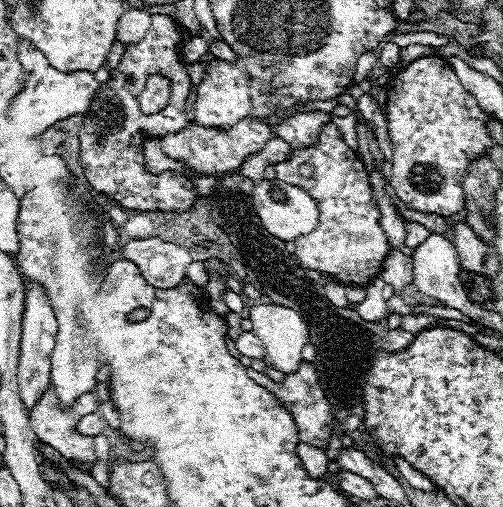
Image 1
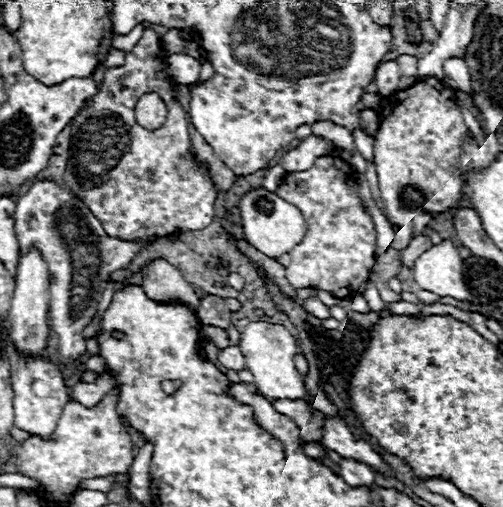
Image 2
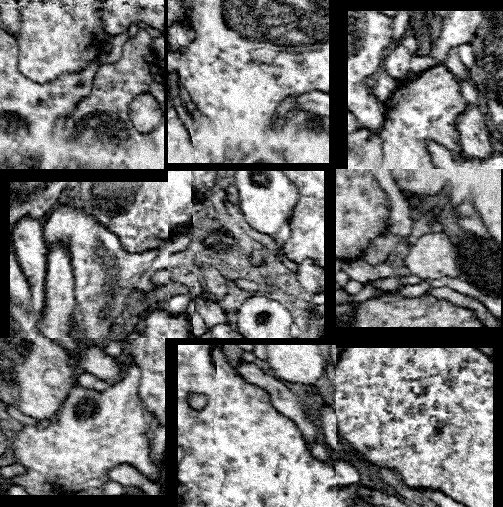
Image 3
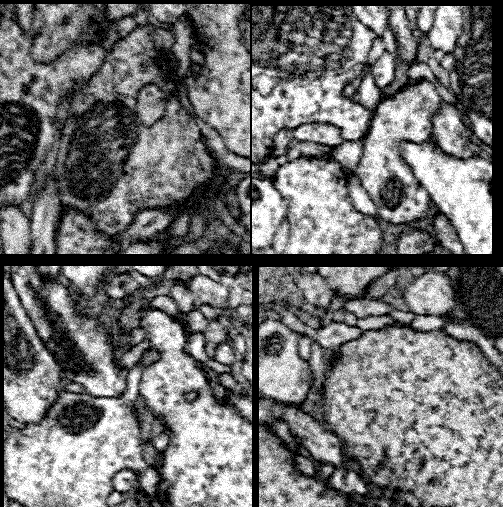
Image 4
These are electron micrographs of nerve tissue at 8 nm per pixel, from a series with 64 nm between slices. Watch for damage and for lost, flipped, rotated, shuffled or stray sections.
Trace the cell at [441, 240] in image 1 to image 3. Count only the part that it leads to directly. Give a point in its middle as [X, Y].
[432, 258]

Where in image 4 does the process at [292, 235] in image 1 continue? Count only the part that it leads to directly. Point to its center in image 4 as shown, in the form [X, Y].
[256, 209]

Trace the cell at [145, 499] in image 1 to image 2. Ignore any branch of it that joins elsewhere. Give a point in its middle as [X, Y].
[139, 485]

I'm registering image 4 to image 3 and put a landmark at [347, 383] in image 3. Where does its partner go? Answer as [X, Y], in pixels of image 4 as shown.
[359, 400]

